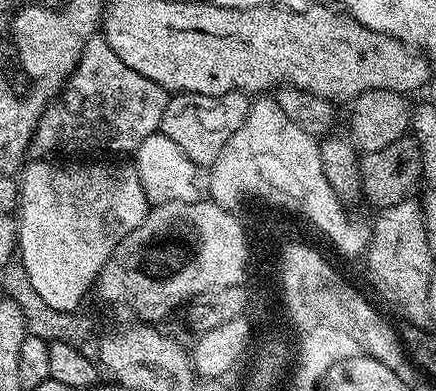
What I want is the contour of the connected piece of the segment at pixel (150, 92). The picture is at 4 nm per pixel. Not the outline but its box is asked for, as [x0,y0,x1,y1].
[32,34,168,154]

